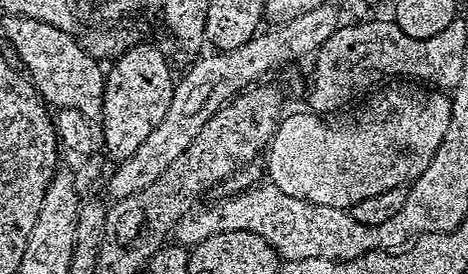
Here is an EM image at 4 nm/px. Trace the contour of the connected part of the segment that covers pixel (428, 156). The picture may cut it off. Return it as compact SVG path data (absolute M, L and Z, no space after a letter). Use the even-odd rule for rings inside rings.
M408 80L380 89L367 95L364 101L368 102L361 101L335 116L303 112L292 114L289 118L281 117L276 134L266 150L271 185L286 192L286 196L294 196L310 204L351 208L370 196L390 192L390 188L408 186L422 176L450 128L452 98L439 88L413 84Z

